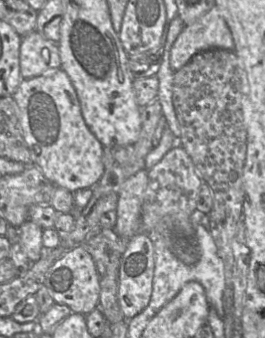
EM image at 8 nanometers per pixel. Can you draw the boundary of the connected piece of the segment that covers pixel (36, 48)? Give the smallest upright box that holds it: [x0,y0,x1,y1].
[20,30,61,79]

